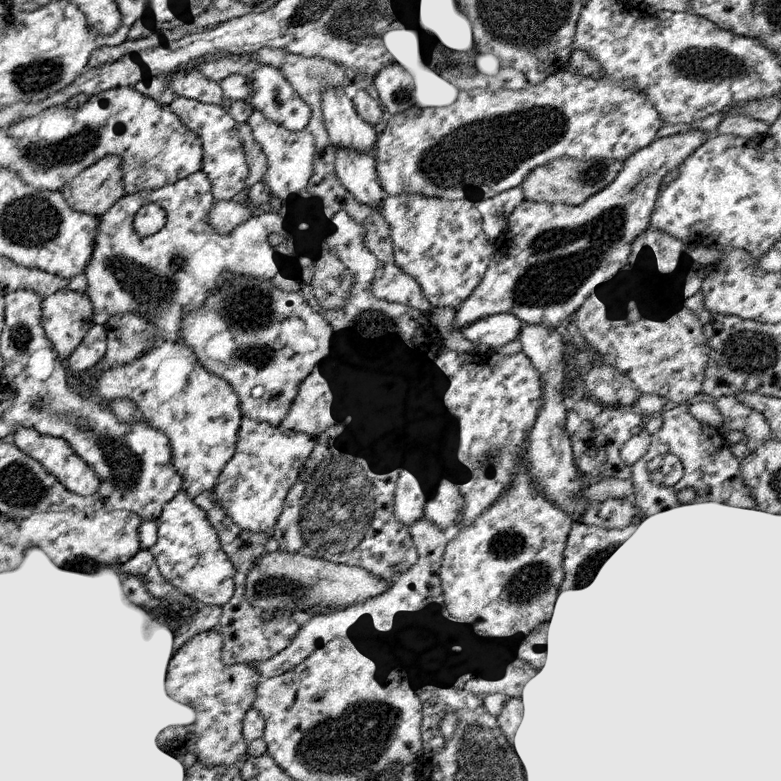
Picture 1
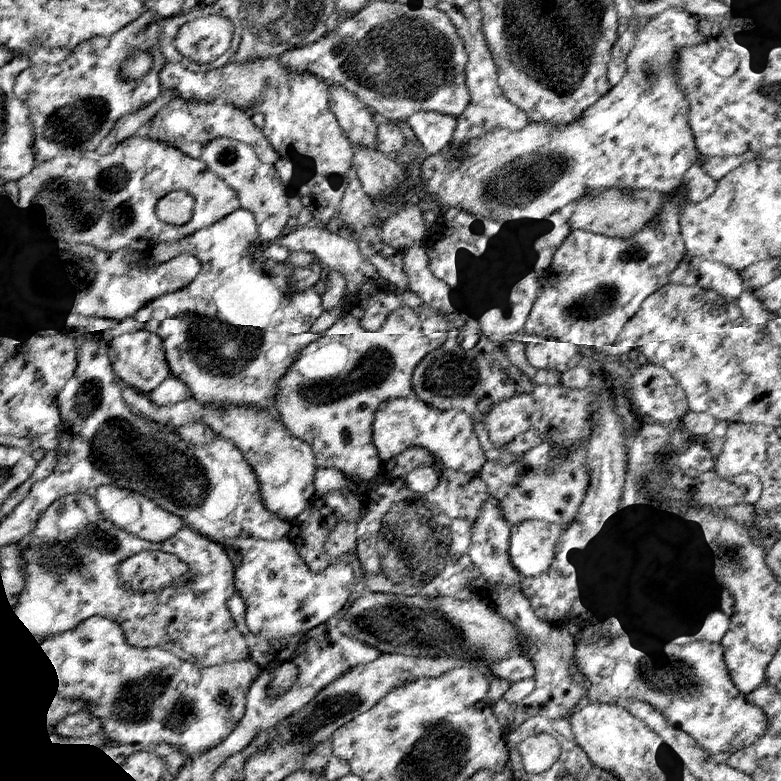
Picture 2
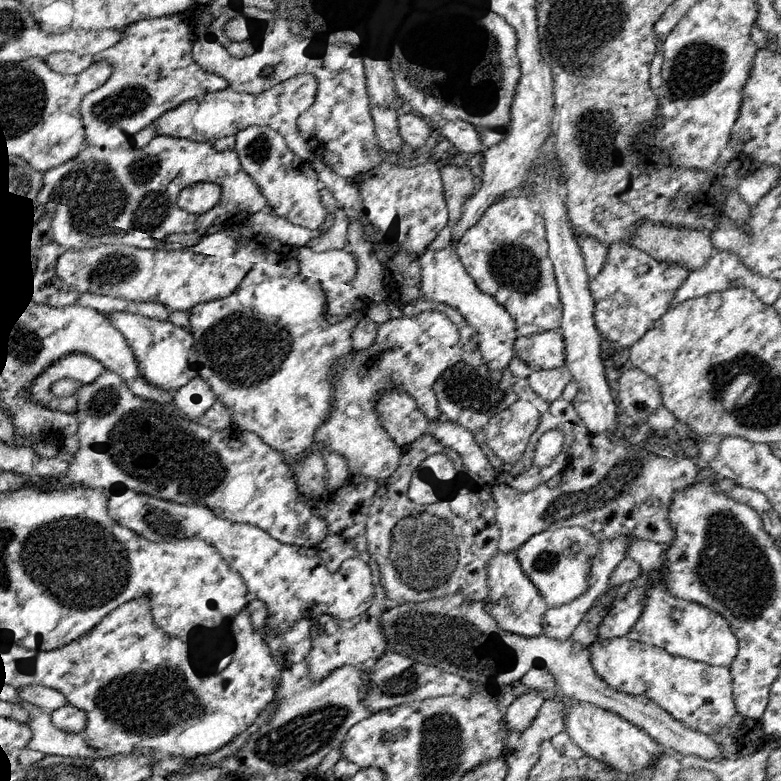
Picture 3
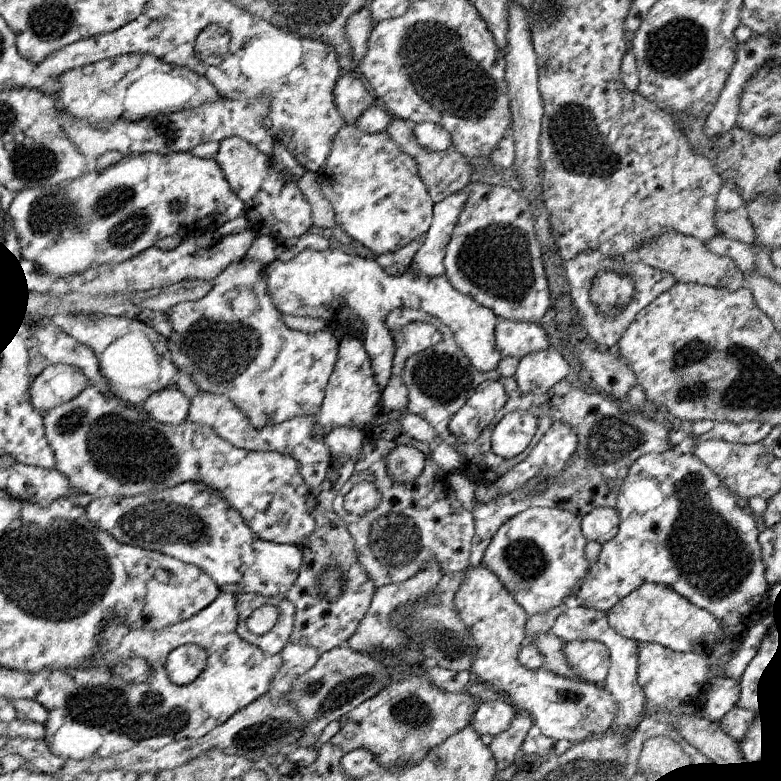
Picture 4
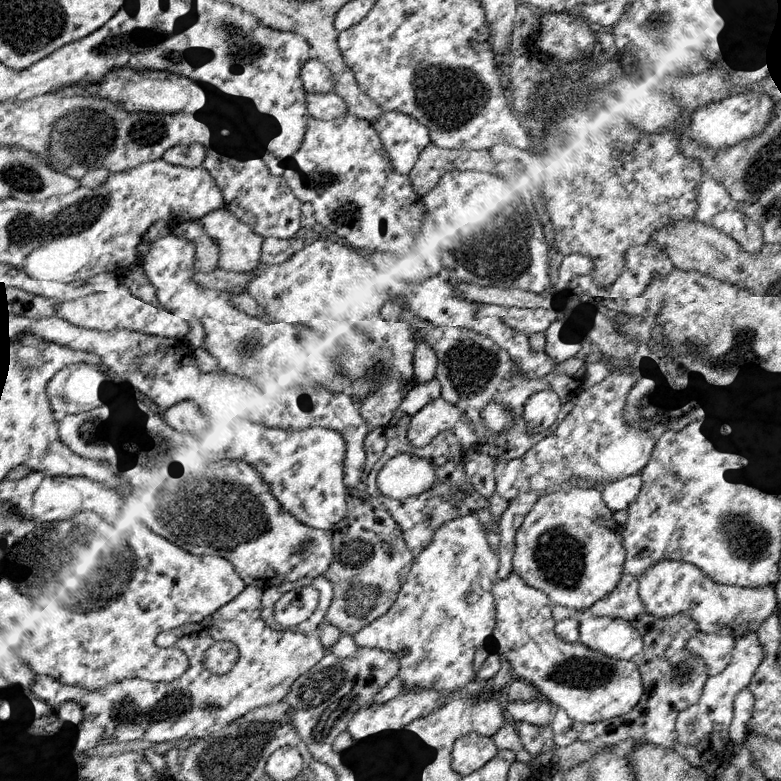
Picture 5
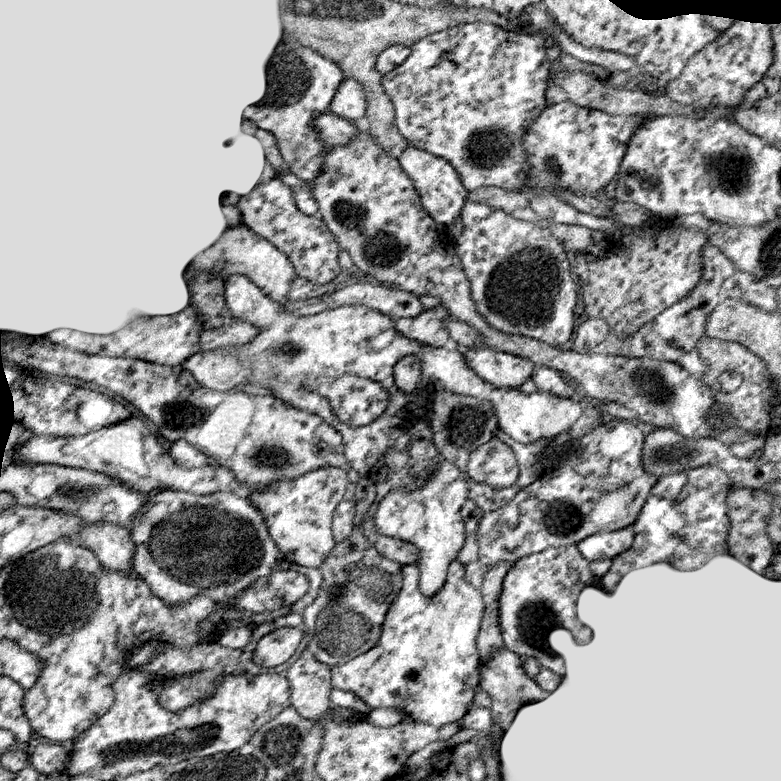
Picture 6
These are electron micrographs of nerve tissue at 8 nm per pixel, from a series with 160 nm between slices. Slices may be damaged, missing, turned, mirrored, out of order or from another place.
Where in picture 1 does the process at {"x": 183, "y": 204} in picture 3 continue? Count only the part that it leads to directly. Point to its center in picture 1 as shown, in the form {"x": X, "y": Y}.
{"x": 122, "y": 278}

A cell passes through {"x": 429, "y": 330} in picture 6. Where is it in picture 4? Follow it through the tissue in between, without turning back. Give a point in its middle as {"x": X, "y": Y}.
{"x": 428, "y": 261}

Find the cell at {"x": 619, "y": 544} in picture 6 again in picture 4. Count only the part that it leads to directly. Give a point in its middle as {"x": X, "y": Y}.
{"x": 602, "y": 524}

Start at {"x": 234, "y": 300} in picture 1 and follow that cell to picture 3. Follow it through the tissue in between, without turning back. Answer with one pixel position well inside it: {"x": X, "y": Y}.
{"x": 408, "y": 356}

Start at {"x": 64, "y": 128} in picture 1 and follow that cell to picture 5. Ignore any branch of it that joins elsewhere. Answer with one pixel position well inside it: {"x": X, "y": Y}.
{"x": 70, "y": 238}

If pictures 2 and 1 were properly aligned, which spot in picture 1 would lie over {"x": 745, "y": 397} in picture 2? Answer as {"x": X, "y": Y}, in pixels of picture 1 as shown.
{"x": 674, "y": 376}

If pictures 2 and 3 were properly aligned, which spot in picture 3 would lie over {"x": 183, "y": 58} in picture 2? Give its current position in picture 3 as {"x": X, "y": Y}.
{"x": 221, "y": 49}

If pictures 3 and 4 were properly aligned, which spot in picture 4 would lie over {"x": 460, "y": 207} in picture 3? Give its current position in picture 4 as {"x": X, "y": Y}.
{"x": 441, "y": 206}

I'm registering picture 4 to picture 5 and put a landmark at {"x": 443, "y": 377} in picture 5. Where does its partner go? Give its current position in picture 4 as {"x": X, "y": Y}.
{"x": 420, "y": 391}

